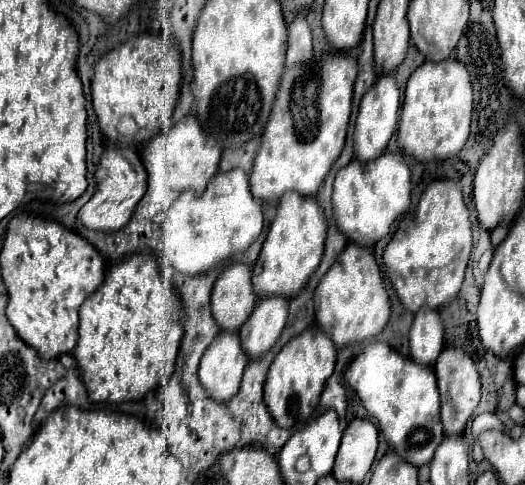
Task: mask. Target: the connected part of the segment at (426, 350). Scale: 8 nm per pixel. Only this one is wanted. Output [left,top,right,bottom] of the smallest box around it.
[410,308,444,366]

